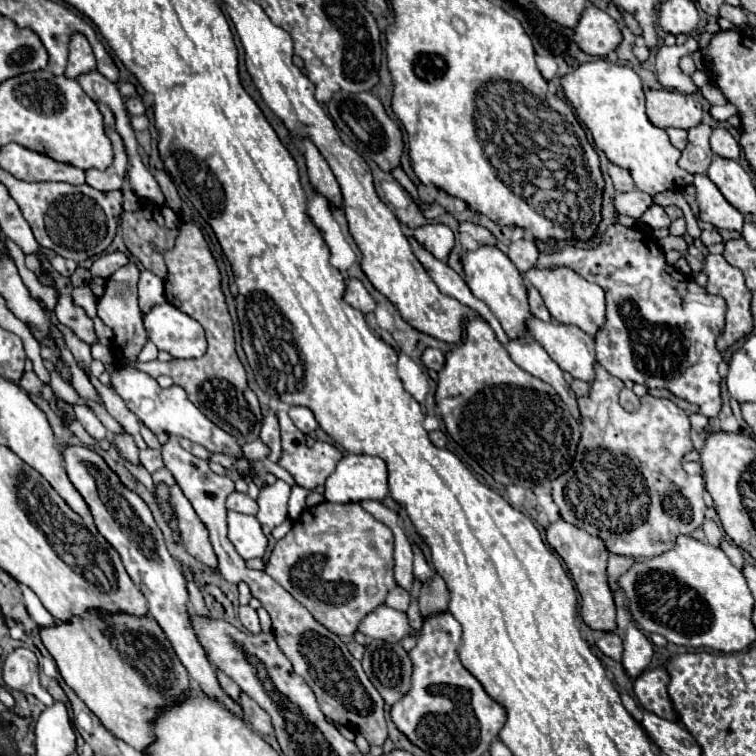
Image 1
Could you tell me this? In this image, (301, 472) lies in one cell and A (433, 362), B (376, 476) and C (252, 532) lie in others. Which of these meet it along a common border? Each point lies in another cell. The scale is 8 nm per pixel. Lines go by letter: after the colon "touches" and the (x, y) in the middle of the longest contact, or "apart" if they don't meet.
A: apart
B: touches (334, 469)
C: apart

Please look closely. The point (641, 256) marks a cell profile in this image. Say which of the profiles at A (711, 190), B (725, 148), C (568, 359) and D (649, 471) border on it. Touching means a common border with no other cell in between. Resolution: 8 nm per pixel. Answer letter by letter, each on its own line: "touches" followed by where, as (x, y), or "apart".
A: apart
B: apart
C: touches (595, 351)
D: touches (610, 373)

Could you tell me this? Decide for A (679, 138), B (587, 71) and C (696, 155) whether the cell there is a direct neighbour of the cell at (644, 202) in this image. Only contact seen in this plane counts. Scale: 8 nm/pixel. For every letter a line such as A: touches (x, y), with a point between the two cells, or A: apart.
A: apart
B: touches (644, 191)
C: apart

